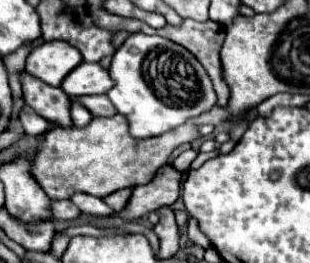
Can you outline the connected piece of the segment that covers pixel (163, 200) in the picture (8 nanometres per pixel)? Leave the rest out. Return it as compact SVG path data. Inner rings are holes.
M170 163L158 169L156 177L148 185L134 187L134 193L130 197L130 203L126 205L126 211L114 213L114 217L122 219L138 219L150 211L156 211L158 207L170 207L180 193L180 171L174 169Z

